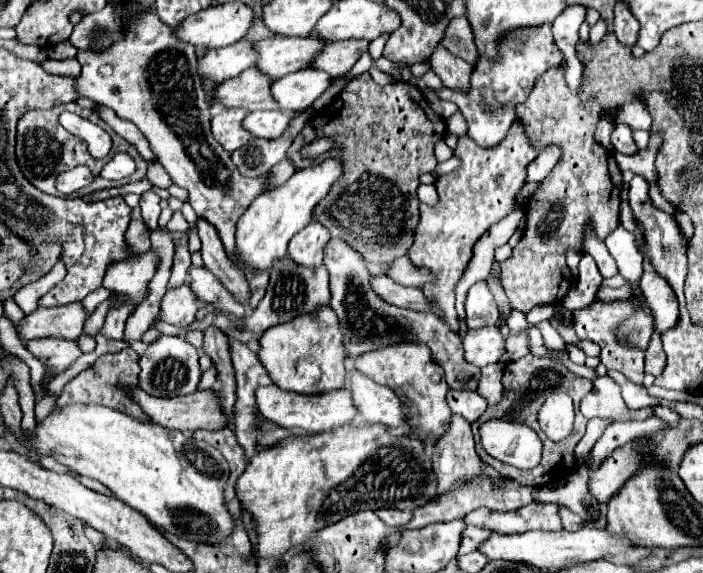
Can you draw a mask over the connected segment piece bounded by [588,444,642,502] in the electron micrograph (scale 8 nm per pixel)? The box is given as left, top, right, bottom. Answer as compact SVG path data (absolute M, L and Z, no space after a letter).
M632 444L618 448L600 468L590 470L590 494L600 502L608 502L618 488L640 468L642 456Z

